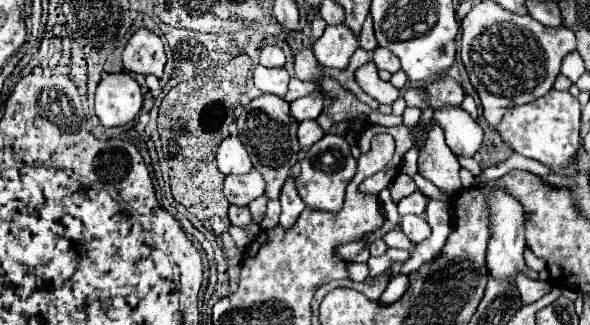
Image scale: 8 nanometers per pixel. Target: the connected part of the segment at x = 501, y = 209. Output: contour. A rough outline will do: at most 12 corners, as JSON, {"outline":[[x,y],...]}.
{"outline":[[502,190],[490,196],[488,268],[514,282],[524,262],[524,212]]}

